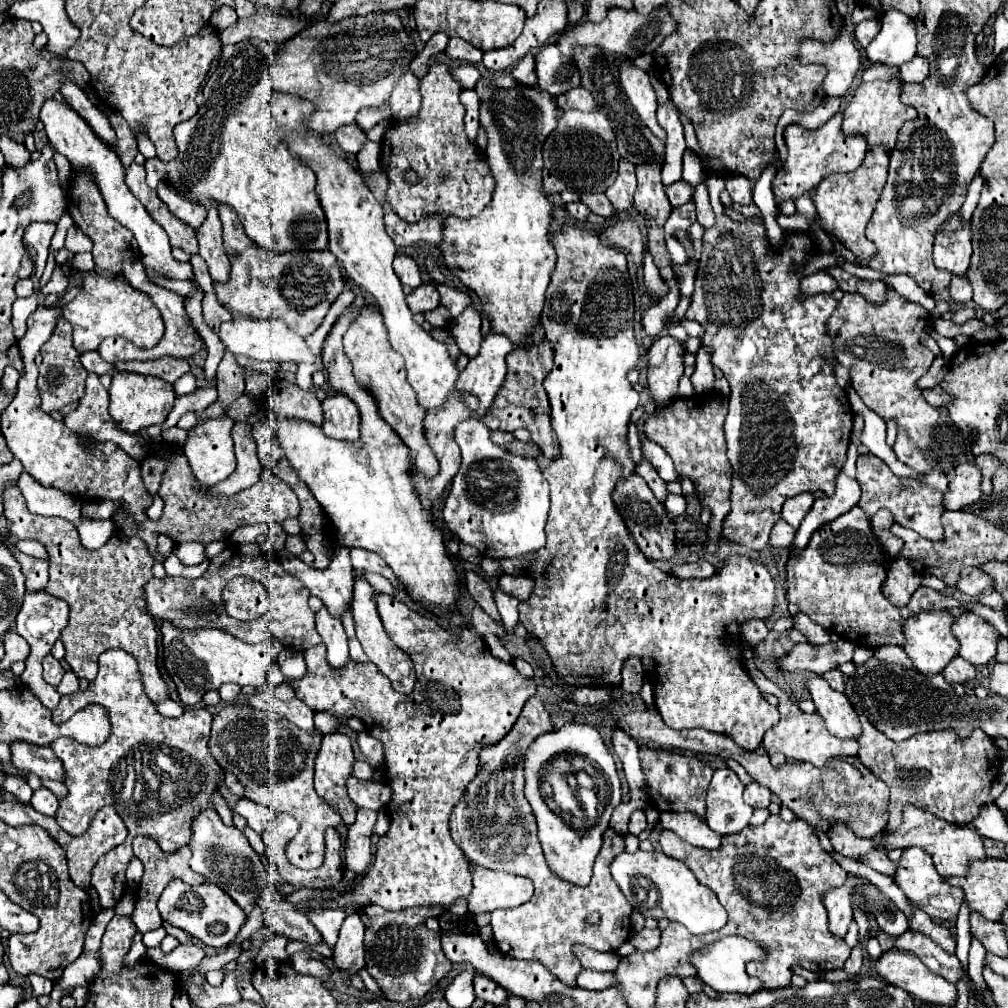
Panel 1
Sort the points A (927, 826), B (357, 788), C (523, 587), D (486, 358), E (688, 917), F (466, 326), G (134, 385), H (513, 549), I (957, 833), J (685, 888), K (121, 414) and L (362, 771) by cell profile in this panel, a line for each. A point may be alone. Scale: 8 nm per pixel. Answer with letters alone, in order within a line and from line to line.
A I
B
C
D
E J
F
G K
H
L

